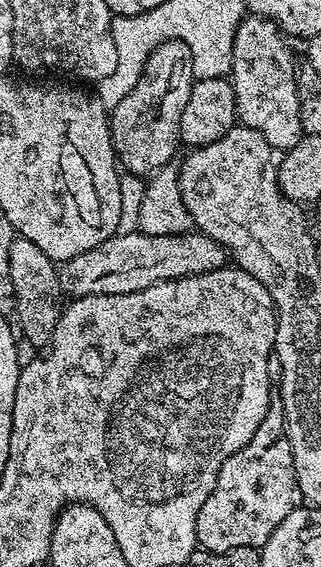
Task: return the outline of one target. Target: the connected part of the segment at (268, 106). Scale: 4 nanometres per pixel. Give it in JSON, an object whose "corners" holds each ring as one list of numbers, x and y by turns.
{"corners":[[243,16,234,39,232,83,241,127,259,132,275,150,285,150,302,141,302,119,296,63,285,32,264,16]]}

